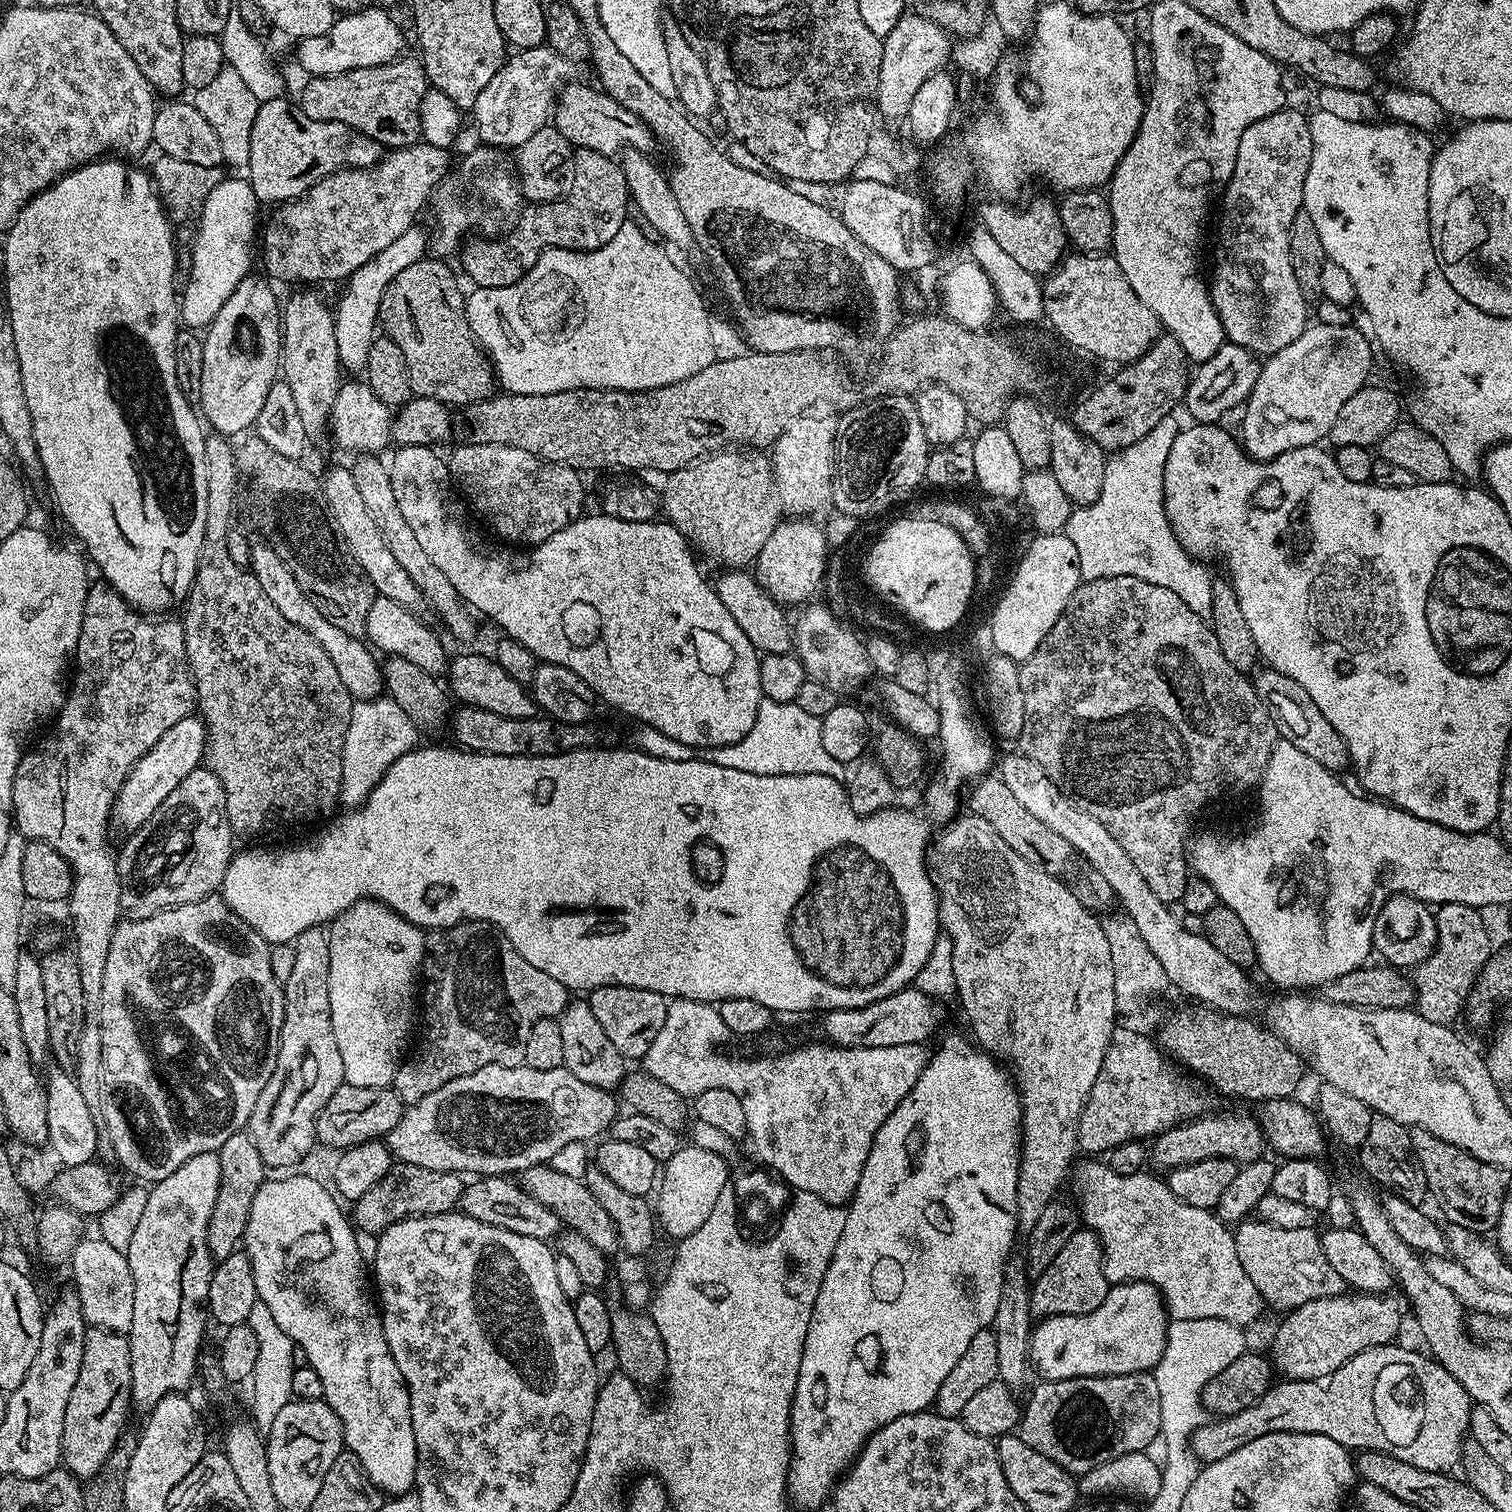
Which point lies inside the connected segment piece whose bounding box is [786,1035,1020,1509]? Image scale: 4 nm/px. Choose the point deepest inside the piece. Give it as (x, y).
(919, 1270)

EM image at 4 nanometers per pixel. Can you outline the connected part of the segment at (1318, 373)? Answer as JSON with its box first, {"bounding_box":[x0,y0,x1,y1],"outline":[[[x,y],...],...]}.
{"bounding_box":[1238,322,1374,460],"outline":[[[1312,322],[1302,334],[1298,334],[1298,338],[1294,338],[1294,342],[1290,342],[1290,346],[1278,350],[1261,363],[1254,390],[1242,408],[1244,425],[1238,431],[1243,449],[1252,459],[1273,460],[1278,454],[1286,454],[1286,450],[1319,445],[1320,439],[1323,441],[1327,437],[1330,426],[1334,426],[1334,418],[1338,418],[1338,410],[1342,410],[1344,403],[1369,383],[1374,344],[1365,336],[1356,326],[1326,326]]]}

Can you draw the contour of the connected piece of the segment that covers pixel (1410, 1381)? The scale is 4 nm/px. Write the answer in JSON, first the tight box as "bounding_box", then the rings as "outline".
{"bounding_box":[1190,1342,1474,1474],"outline":[[[1391,1342],[1362,1350],[1340,1369],[1325,1377],[1314,1378],[1312,1381],[1284,1378],[1273,1383],[1253,1404],[1246,1406],[1246,1410],[1238,1410],[1238,1414],[1233,1416],[1213,1419],[1213,1424],[1201,1424],[1192,1434],[1190,1447],[1197,1460],[1213,1464],[1218,1462],[1218,1458],[1234,1454],[1238,1446],[1246,1446],[1246,1442],[1262,1438],[1262,1434],[1322,1434],[1326,1438],[1334,1438],[1334,1442],[1349,1450],[1385,1452],[1395,1460],[1418,1466],[1418,1470],[1448,1474],[1453,1471],[1455,1464],[1457,1467],[1461,1463],[1473,1407],[1474,1401],[1469,1398],[1468,1391],[1462,1386],[1462,1382],[1458,1382],[1458,1378],[1454,1378],[1454,1374],[1450,1374],[1450,1370],[1446,1370],[1423,1351],[1401,1348],[1398,1343]]]}

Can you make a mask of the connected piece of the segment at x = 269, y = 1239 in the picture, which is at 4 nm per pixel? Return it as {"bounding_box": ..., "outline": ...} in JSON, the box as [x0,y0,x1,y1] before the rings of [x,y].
{"bounding_box":[242,1174,418,1497],"outline":[[[296,1174],[285,1175],[288,1176],[285,1180],[265,1179],[264,1185],[258,1190],[258,1194],[254,1194],[254,1206],[250,1206],[250,1216],[244,1230],[242,1251],[250,1258],[250,1266],[254,1270],[256,1295],[260,1302],[265,1303],[270,1308],[270,1313],[274,1316],[275,1322],[278,1322],[278,1326],[292,1339],[295,1347],[301,1353],[304,1351],[304,1356],[308,1359],[305,1360],[307,1367],[315,1370],[318,1373],[318,1378],[322,1378],[323,1400],[332,1407],[334,1414],[338,1414],[344,1431],[345,1449],[358,1458],[363,1475],[375,1488],[379,1488],[381,1493],[387,1494],[389,1497],[402,1496],[404,1493],[415,1489],[416,1467],[418,1466],[414,1426],[410,1422],[408,1387],[402,1378],[402,1370],[398,1370],[398,1362],[394,1362],[394,1358],[390,1354],[390,1346],[386,1346],[386,1334],[382,1326],[377,1301],[374,1299],[373,1289],[370,1287],[370,1276],[369,1273],[368,1276],[364,1273],[366,1263],[358,1250],[357,1229],[354,1227],[353,1221],[346,1215],[346,1212],[340,1209],[342,1207],[341,1201],[327,1187],[324,1189],[312,1176],[292,1175]]]}

